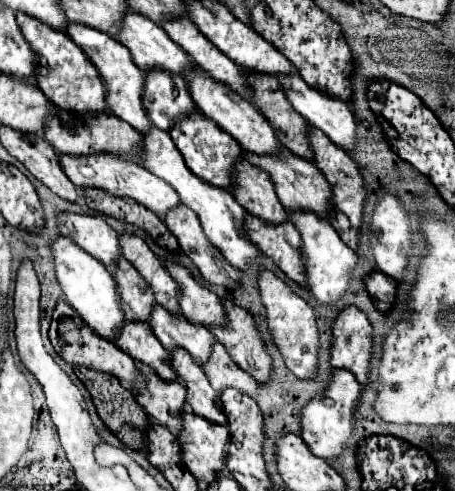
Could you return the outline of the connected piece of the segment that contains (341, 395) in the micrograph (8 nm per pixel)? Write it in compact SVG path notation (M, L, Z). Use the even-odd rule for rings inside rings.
M335 370L331 378L331 386L327 388L327 394L321 398L315 398L311 406L303 410L303 440L313 450L315 456L323 460L339 458L345 450L345 444L353 436L353 426L357 422L357 406L361 400L361 384L355 380L355 376L347 370Z

